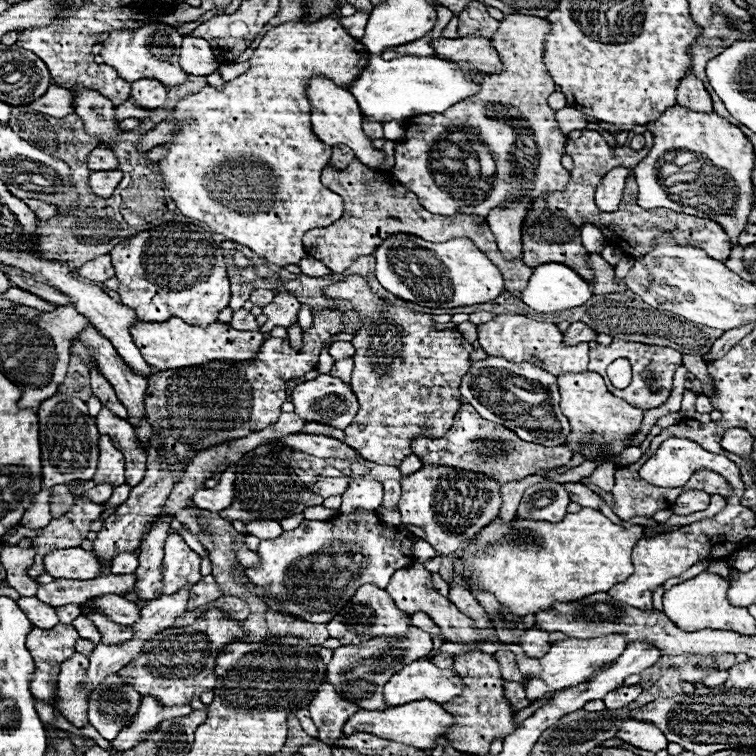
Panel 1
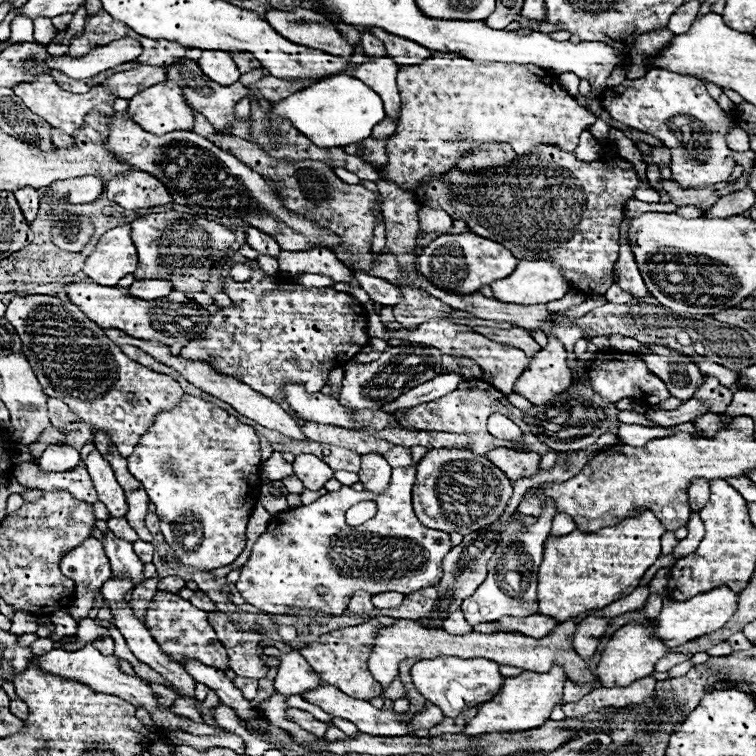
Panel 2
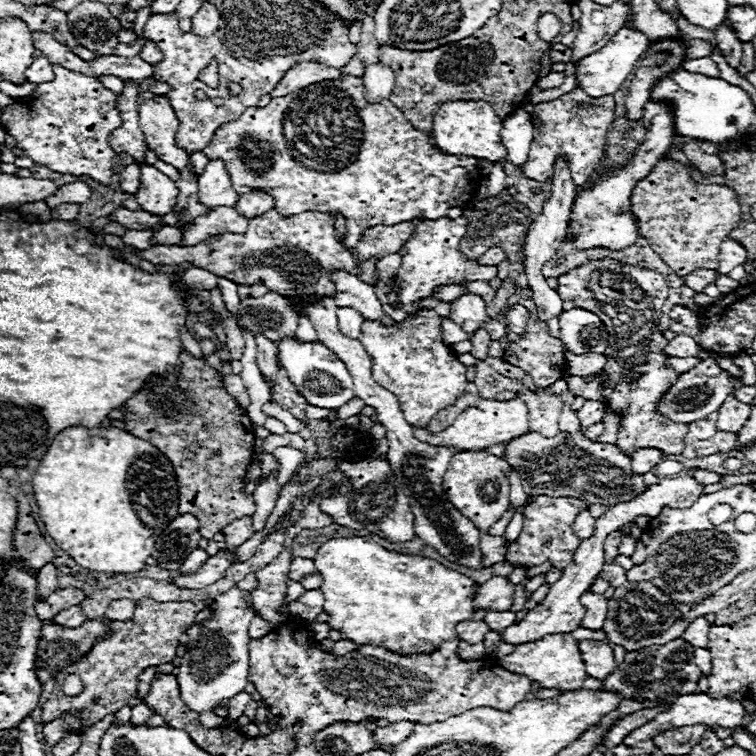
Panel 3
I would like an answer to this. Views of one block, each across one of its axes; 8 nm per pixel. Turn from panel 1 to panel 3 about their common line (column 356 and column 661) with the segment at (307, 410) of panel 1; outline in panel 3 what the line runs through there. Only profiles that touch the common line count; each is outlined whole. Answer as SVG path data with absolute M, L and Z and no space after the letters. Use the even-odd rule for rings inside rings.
M714 358L702 360L700 364L696 364L692 370L684 372L678 382L664 394L664 398L658 404L658 410L668 416L672 422L694 422L694 420L702 420L708 414L716 412L722 402L734 392L734 382L732 376L726 374L718 362Z

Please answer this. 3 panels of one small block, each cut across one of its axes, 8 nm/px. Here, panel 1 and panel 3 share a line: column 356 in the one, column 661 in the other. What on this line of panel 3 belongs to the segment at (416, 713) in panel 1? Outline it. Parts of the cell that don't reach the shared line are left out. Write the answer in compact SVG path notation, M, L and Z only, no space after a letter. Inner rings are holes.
M684 694L684 696L678 696L668 710L664 710L662 714L658 714L658 718L650 720L650 722L646 722L646 726L640 726L638 730L630 732L626 736L626 742L624 744L626 746L634 746L636 742L652 740L660 732L674 730L674 728L682 728L682 726L692 726L692 724L704 724L708 728L712 728L712 726L736 728L736 726L742 726L744 714L746 714L746 710L744 710L744 706L740 702L734 702L734 700L728 700L728 698L710 698L706 694Z

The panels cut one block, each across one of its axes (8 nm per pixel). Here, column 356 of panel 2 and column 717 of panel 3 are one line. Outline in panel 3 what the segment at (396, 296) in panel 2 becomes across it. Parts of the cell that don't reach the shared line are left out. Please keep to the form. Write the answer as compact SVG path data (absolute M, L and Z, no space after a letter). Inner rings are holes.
M696 270L694 274L684 276L684 284L690 286L694 292L704 292L708 284L714 284L720 278L716 270Z

